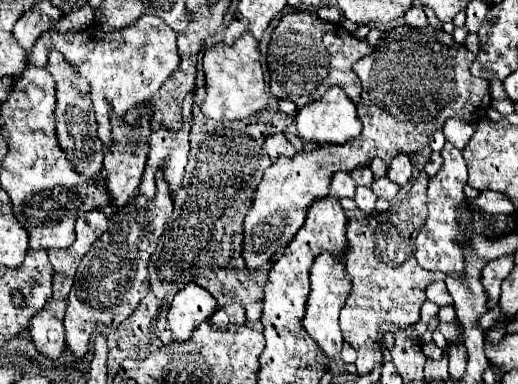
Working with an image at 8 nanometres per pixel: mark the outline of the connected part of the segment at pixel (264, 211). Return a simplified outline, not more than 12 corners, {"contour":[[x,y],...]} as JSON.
{"contour":[[405,24],[353,68],[363,132],[281,156],[245,218],[279,258],[335,172],[415,154],[491,106],[451,34]]}

